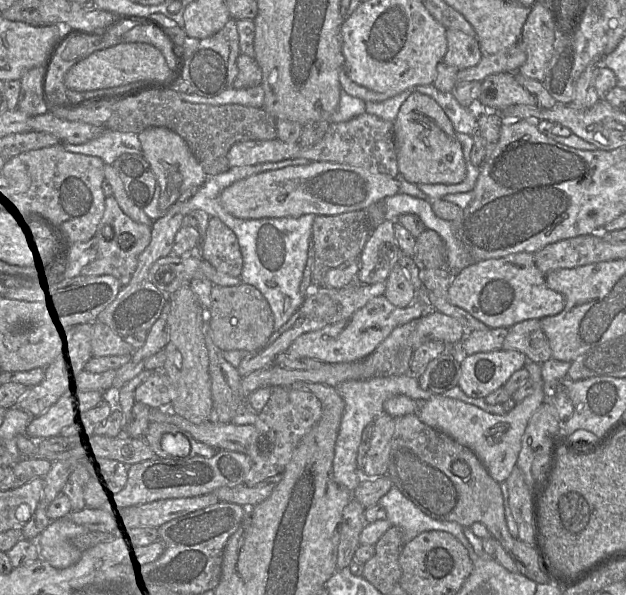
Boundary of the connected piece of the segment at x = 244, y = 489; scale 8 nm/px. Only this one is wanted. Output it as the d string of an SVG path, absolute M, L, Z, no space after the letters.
M282 473L269 477L255 486L246 483L224 486L216 489L214 493L220 501L236 503L245 508L253 507L267 499L281 479Z

